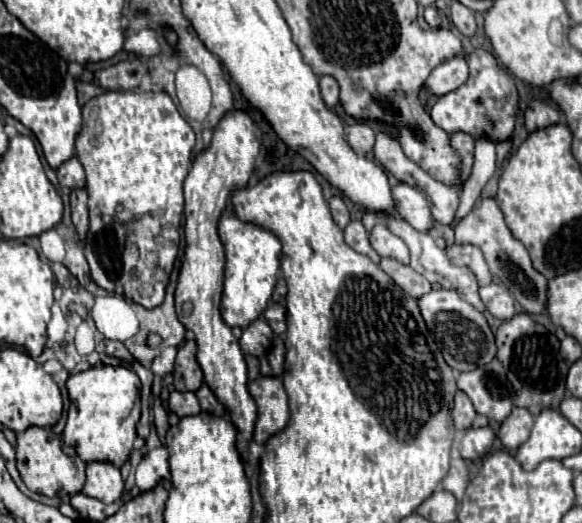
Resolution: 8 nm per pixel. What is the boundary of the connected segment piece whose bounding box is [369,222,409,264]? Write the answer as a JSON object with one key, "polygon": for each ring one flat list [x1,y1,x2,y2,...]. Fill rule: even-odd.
{"polygon":[[381,222,375,224,375,228,369,232,369,242,379,256,395,258,403,264,409,264,407,244,399,236,395,236,393,232,389,232,389,228,385,228,385,224,381,224]]}

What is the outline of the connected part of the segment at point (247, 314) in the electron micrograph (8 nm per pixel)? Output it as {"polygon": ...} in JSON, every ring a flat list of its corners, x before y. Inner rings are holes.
{"polygon":[[221,216,219,236,221,236,225,258,227,258,221,316,229,326,245,328,257,316,261,316,269,304,269,298,277,282,277,272,279,272,281,242,273,232,263,230,251,222,241,222,237,216]]}

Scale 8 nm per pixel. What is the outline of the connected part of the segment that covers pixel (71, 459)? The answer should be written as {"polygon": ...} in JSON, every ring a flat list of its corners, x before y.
{"polygon":[[27,428,25,432,17,432,15,436,17,436,17,446,15,446,17,470,29,490,45,494,45,496,59,496,59,498,81,492,81,488,85,484,85,462,75,454,73,448,65,446,51,428]]}

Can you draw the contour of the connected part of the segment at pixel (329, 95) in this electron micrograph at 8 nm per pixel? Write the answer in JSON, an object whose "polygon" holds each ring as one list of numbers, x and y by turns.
{"polygon":[[321,76,319,78,319,88,323,94,323,100,329,108,333,108,339,102,339,84,333,76]]}

